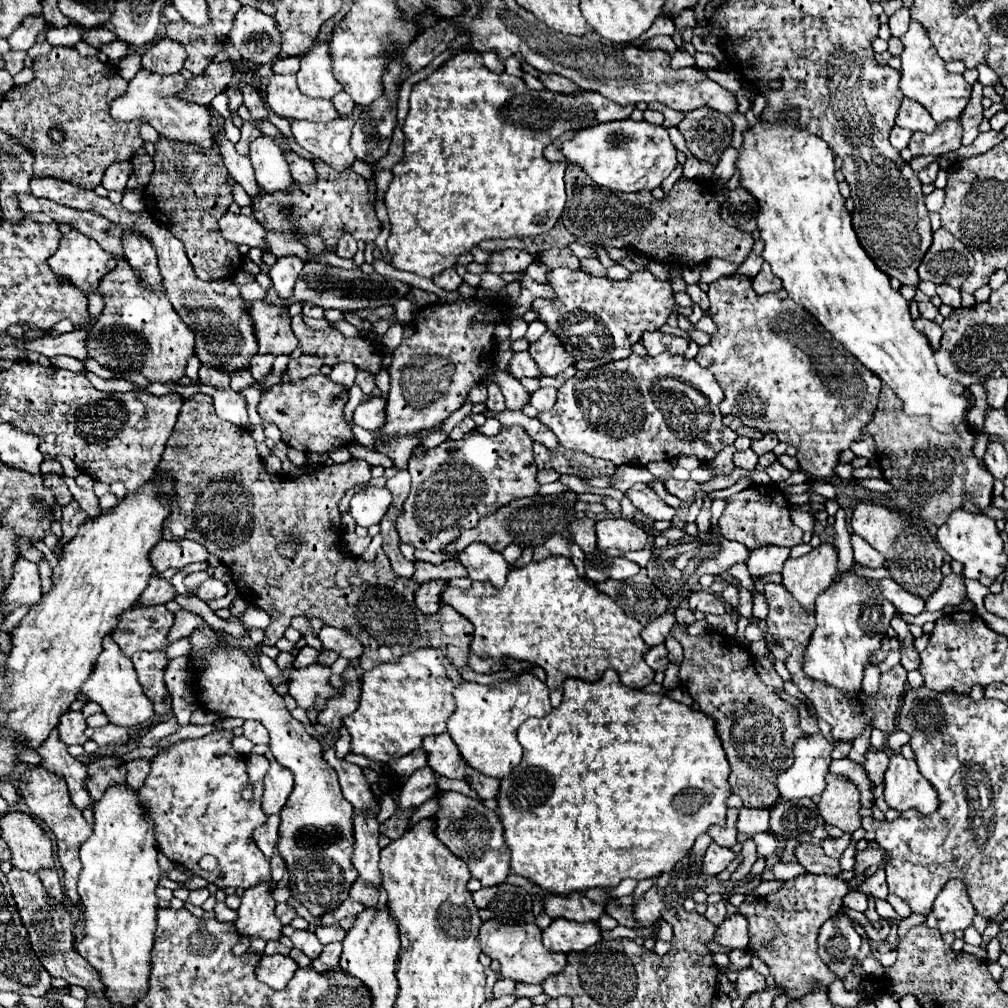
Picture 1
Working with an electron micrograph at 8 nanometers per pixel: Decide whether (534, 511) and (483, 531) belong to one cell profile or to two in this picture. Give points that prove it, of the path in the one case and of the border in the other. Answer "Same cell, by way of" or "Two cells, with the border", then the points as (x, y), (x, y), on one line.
Same cell, by way of (506, 522)

